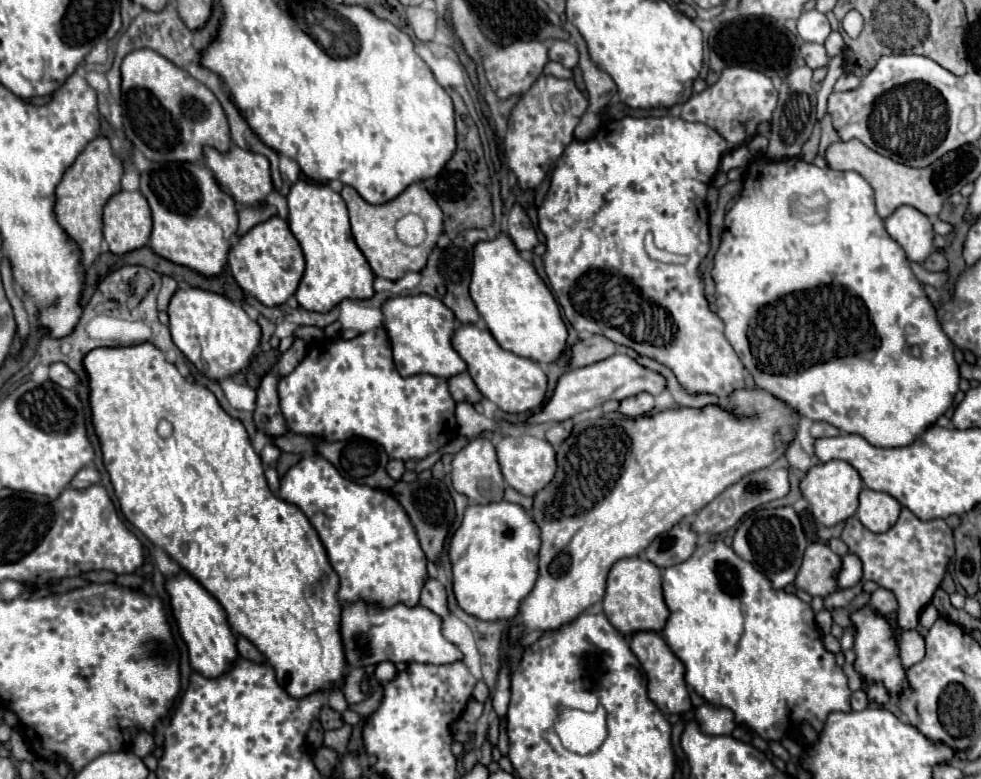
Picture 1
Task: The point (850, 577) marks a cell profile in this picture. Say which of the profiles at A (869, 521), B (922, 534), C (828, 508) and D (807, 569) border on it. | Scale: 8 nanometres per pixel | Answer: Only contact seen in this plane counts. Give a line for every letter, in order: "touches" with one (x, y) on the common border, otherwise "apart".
A: apart
B: touches (860, 561)
C: apart
D: touches (837, 572)

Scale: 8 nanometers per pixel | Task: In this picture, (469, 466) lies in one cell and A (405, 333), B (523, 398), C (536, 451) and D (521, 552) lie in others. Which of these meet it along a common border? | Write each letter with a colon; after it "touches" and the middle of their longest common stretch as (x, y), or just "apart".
A: apart
B: apart
C: touches (498, 464)
D: touches (481, 503)

